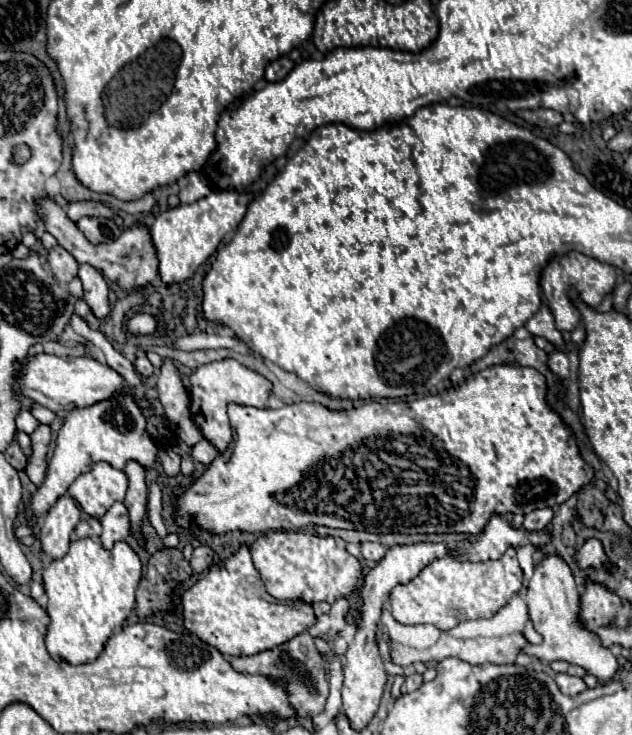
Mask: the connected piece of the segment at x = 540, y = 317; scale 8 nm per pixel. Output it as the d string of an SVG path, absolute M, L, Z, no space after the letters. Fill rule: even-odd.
M542 304L542 308L526 322L526 330L528 330L532 336L542 336L542 338L546 338L548 342L552 342L552 344L558 346L558 348L562 348L562 346L566 344L564 338L562 338L562 334L556 330L556 326L554 326L554 316L550 314L550 310L548 310L546 304Z

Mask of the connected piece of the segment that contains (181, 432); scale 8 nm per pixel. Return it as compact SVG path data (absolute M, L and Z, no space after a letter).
M166 360L160 368L156 392L158 392L160 402L164 402L164 408L168 410L168 420L176 428L176 434L190 446L198 444L202 440L202 432L192 420L188 392L172 360Z

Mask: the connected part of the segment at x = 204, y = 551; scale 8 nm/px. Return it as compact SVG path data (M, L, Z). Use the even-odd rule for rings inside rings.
M198 546L198 548L194 548L194 554L192 554L192 560L190 560L190 564L192 564L192 568L194 568L194 572L204 572L210 564L212 564L212 558L214 558L214 552L212 552L212 548L210 546Z

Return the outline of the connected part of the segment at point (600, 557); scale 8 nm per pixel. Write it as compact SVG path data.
M594 538L588 540L578 552L576 552L576 560L582 568L588 566L600 566L604 562L604 548L600 546L600 542L596 542Z

